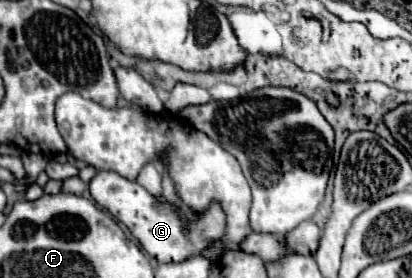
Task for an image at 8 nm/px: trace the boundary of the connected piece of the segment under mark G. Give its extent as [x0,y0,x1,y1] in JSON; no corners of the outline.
[88,172,226,262]

